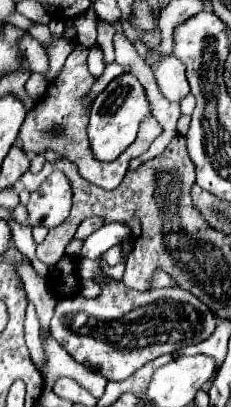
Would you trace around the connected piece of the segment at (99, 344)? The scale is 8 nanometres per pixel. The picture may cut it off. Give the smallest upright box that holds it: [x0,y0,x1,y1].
[51,278,215,380]

